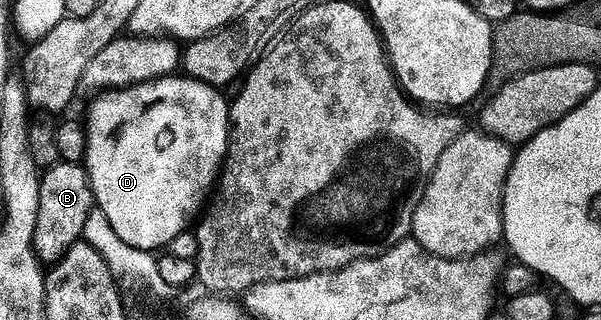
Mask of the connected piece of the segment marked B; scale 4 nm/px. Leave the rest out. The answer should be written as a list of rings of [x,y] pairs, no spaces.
[[[57,161],[57,164],[50,171],[46,170],[42,174],[41,184],[39,185],[39,217],[35,221],[35,237],[33,238],[33,252],[36,253],[42,264],[58,263],[74,245],[82,242],[84,226],[87,225],[87,219],[94,208],[95,200],[91,189],[91,181],[81,163]]]

